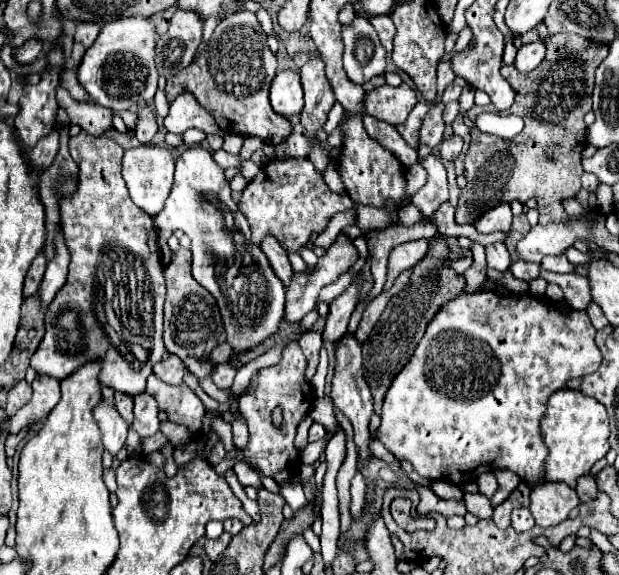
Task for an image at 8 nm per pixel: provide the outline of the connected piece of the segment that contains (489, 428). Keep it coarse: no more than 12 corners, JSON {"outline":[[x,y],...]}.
{"outline":[[460,295],[372,439],[420,477],[544,479],[540,419],[586,311]]}

